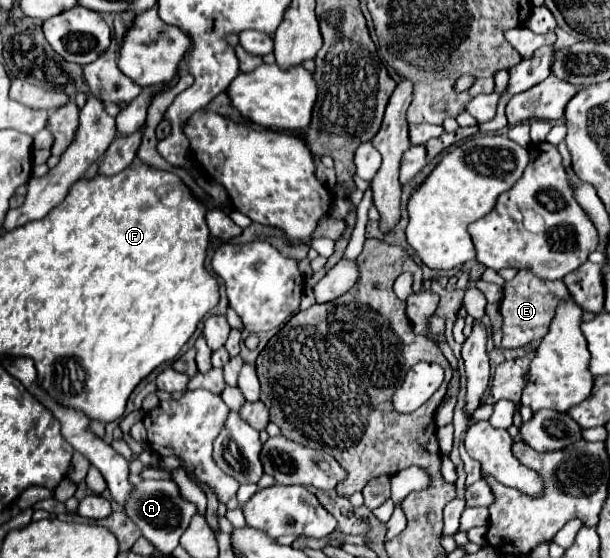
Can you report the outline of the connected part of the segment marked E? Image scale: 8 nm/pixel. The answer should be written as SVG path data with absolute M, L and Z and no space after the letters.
M521 269L511 281L503 285L503 299L499 311L503 315L503 347L519 347L533 339L543 339L551 319L555 317L555 309L561 301L569 299L569 291L563 281L543 281L535 277L529 269Z

